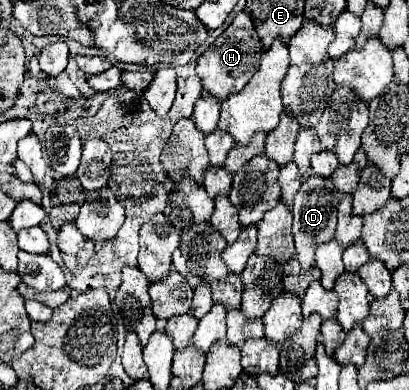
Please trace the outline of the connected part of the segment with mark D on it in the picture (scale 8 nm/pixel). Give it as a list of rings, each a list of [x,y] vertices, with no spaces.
[[[313,171],[307,173],[301,189],[297,191],[293,199],[293,237],[295,237],[295,249],[297,259],[303,263],[303,267],[311,267],[315,263],[315,247],[323,243],[323,239],[331,239],[337,225],[337,205],[339,205],[341,193],[335,189],[331,177],[319,177]]]

